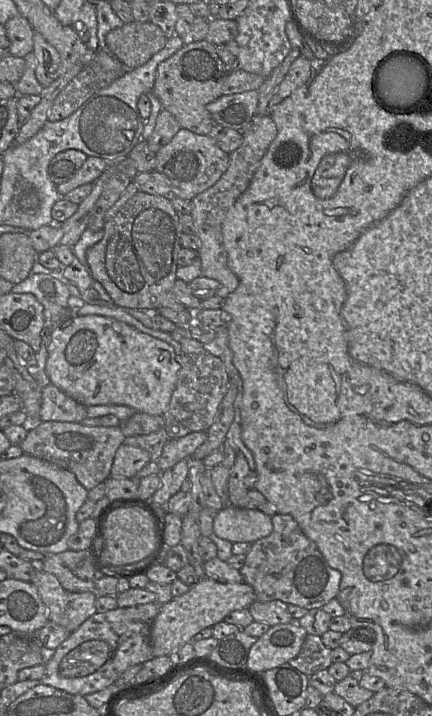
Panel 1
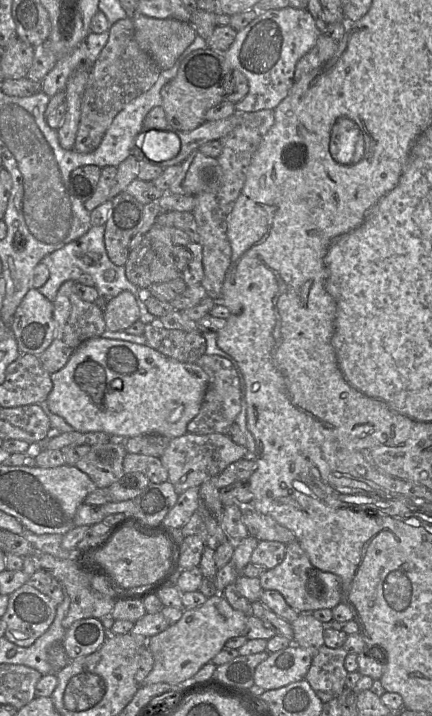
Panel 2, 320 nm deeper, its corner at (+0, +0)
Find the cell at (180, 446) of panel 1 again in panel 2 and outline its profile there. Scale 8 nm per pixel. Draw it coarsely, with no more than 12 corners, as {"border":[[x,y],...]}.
{"border":[[225,434],[171,439],[160,459],[179,495],[247,457]]}

